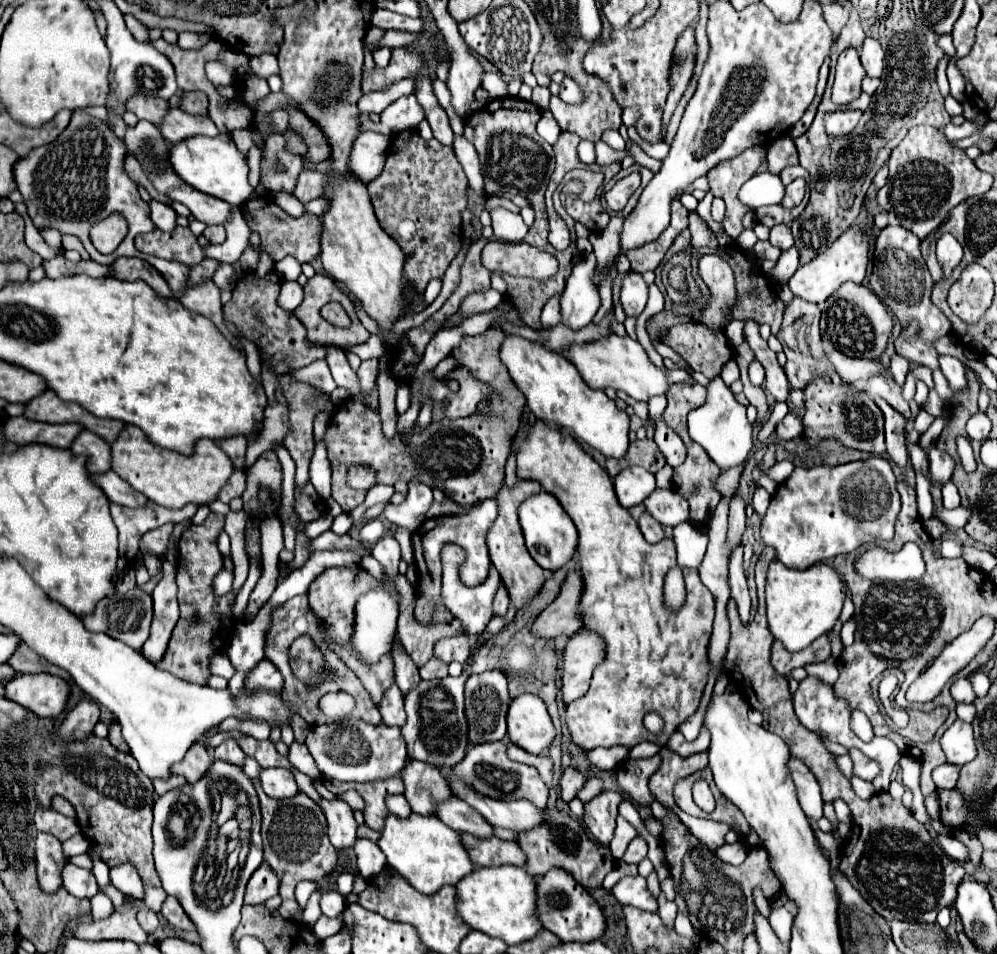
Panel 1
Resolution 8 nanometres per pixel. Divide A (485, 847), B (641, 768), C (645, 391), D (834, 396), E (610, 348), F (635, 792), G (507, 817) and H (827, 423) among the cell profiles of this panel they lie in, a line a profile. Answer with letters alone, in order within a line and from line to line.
A
B F
C E
D H
G

